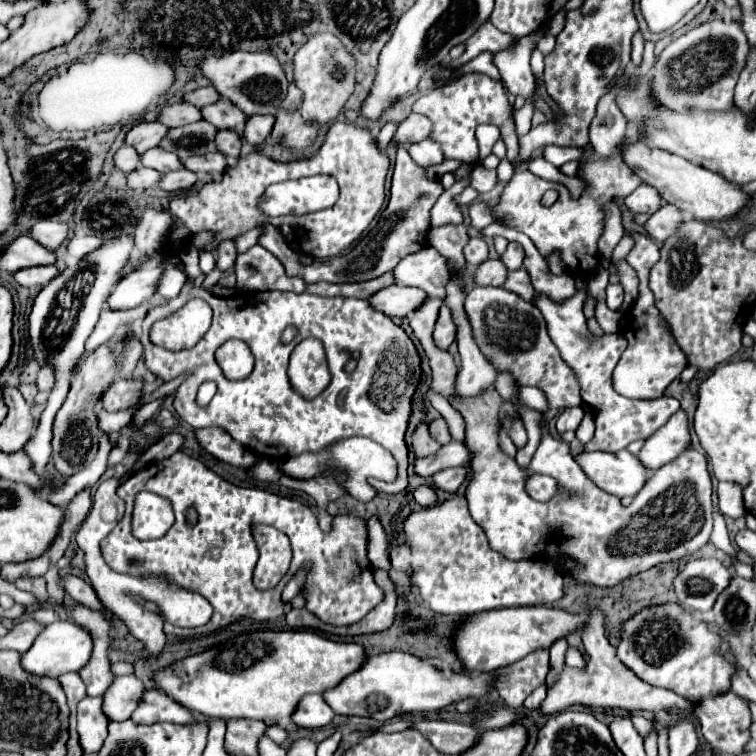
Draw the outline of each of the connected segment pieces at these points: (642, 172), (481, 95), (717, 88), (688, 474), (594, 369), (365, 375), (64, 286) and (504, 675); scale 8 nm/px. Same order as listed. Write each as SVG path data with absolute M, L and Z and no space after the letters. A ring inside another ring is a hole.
M632 142L622 148L622 158L626 166L644 182L654 186L660 196L668 202L678 206L688 218L694 220L726 220L732 218L738 210L744 208L748 196L740 192L740 186L726 182L720 174L710 172L706 168L694 166L692 162L664 152L660 148L650 148L646 142Z
M464 74L456 82L446 84L442 88L434 88L430 94L416 100L414 112L420 112L432 120L432 124L434 124L432 138L442 144L444 158L476 162L476 156L478 156L478 146L476 146L476 138L474 138L476 126L496 124L504 138L506 156L512 164L516 164L519 137L514 132L514 118L510 114L508 94L501 81L496 81L483 74ZM509 142L518 142L518 146L509 146Z
M714 20L678 36L662 50L654 66L656 94L660 94L660 102L668 102L668 106L694 106L700 110L726 110L732 106L734 86L744 68L746 52L748 40L740 22L726 24Z
M490 390L488 394L484 394L484 398L456 398L456 400L450 400L450 402L452 402L452 406L454 406L454 408L464 416L464 420L466 420L466 446L474 452L474 460L472 460L472 464L470 464L470 468L472 468L472 478L470 478L470 484L468 484L468 490L466 490L466 500L468 500L468 506L470 506L470 514L472 514L472 518L476 520L476 524L486 532L488 542L490 542L490 548L496 550L496 552L500 552L500 554L504 554L506 558L524 560L524 558L542 556L542 552L546 552L546 554L566 554L566 556L578 560L578 562L582 564L582 570L578 570L576 574L572 574L572 578L574 578L576 582L588 582L588 584L594 584L594 586L614 586L614 584L622 582L624 578L634 576L634 574L640 574L640 572L644 572L644 570L648 570L648 568L652 568L652 566L656 566L656 564L670 562L670 560L678 560L678 558L682 558L682 556L686 556L686 554L692 554L692 552L696 552L700 546L704 546L704 544L710 540L710 532L712 532L712 480L710 480L710 474L708 474L706 456L704 456L702 452L698 452L698 450L684 450L678 458L674 458L672 462L668 462L666 466L662 466L660 470L656 470L656 472L650 474L650 478L648 478L644 490L640 490L640 494L632 500L630 506L622 506L616 496L612 496L612 494L604 492L602 488L598 488L598 486L584 474L584 470L580 468L580 464L574 460L574 456L572 456L572 452L570 452L570 446L568 446L564 440L550 436L548 430L544 428L542 442L540 442L540 446L538 446L534 458L532 458L530 468L532 468L536 474L548 474L548 476L552 476L552 478L558 482L558 486L562 488L562 492L556 494L556 496L554 496L552 500L548 500L548 502L536 502L536 500L532 500L532 498L526 494L526 490L524 490L524 470L514 462L514 458L506 456L506 454L498 448L498 442L496 442L496 410L500 410L500 394L494 392L494 390Z
M578 290L572 298L568 298L562 304L552 304L544 296L536 296L536 306L540 308L546 324L548 324L548 334L556 348L560 350L560 356L576 376L580 378L582 386L582 400L592 408L594 412L594 422L596 422L596 432L594 438L584 444L584 452L618 452L626 448L634 440L646 440L650 438L658 428L662 428L672 414L680 410L680 402L676 398L658 398L652 402L642 402L642 400L630 400L620 396L614 386L612 386L612 370L616 368L622 352L626 350L626 338L622 332L605 334L602 338L594 336L588 326L586 318L582 314L582 304L586 298L586 290Z
M188 276L182 292L176 298L148 310L142 322L142 344L146 344L144 364L154 376L170 382L188 372L176 390L174 408L192 428L220 426L228 430L236 442L250 448L258 456L268 458L322 452L338 440L366 436L392 452L398 462L398 470L408 470L409 450L404 434L412 416L412 398L422 378L420 354L408 334L386 314L374 310L368 300L340 296L326 298L310 292L242 292L236 296L218 298L194 286L194 278ZM192 298L202 298L210 304L210 308L214 308L212 326L204 338L194 348L182 352L170 352L154 346L148 340L150 326ZM286 326L296 326L298 330L290 344L282 344L280 340ZM308 336L314 336L324 344L332 374L330 386L312 402L306 402L300 398L300 394L294 394L286 376L288 358L294 346ZM230 338L244 340L256 360L254 372L240 382L222 378L222 370L214 362L216 348ZM206 380L214 380L218 384L218 392L206 408L198 408L194 398L198 386Z
M118 234L116 238L104 242L94 252L80 258L76 266L66 266L56 278L52 278L34 298L32 312L30 312L30 344L34 350L34 358L38 364L50 364L54 368L54 390L48 394L44 410L40 414L40 422L24 444L24 452L32 462L32 470L44 480L48 476L48 462L50 462L50 442L52 442L52 422L56 412L60 410L68 390L70 390L70 376L76 370L88 336L92 334L100 312L106 306L108 296L112 294L114 286L120 282L126 264L132 260L134 254L134 236L132 234Z
M538 648L522 660L494 670L494 682L500 698L510 708L520 708L528 694L538 688L550 672L550 656L546 648Z

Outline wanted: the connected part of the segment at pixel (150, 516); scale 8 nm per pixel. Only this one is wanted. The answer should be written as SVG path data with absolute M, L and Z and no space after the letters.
M140 492L136 496L132 534L138 540L160 538L172 528L172 524L174 524L174 512L168 500L150 492Z

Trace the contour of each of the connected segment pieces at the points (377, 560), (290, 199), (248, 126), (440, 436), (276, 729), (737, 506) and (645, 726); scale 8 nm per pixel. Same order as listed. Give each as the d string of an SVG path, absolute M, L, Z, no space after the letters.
M372 516L368 522L368 558L374 568L378 570L388 570L390 568L390 558L388 558L388 534L380 522L378 516Z
M308 176L272 184L258 200L258 210L268 218L294 214L301 216L328 208L328 200L338 200L338 184L332 176Z
M260 114L248 116L246 124L244 124L244 138L252 146L262 144L266 140L266 136L270 134L270 130L272 130L272 122L274 122L272 116L260 116Z
M444 418L432 420L428 426L430 426L430 436L432 436L434 440L438 440L440 444L448 444L448 442L452 440L450 430L448 430L448 424L446 424L446 420L444 420Z
M270 726L270 728L268 728L268 736L270 736L276 744L288 748L288 732L286 732L284 728L280 728L280 726Z
M720 482L718 484L718 506L720 512L730 518L740 518L746 514L742 504L742 490L734 482Z
M632 714L632 716L630 716L630 720L632 720L634 728L638 730L638 734L640 734L642 738L646 738L646 736L652 732L652 728L654 728L654 722L652 722L650 718L640 716L640 714Z

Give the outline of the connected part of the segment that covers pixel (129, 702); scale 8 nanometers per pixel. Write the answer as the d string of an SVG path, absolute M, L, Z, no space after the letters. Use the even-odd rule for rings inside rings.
M120 676L104 692L102 710L108 720L128 720L142 698L142 682L136 676Z

